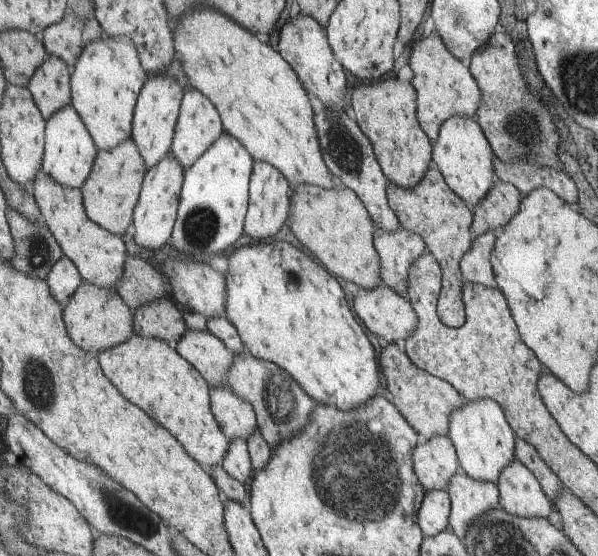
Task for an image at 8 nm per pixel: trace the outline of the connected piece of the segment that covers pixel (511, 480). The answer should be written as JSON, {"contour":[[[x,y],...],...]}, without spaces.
{"contour":[[[513,460],[496,480],[499,506],[509,514],[531,518],[553,518],[553,506],[532,471]]]}

